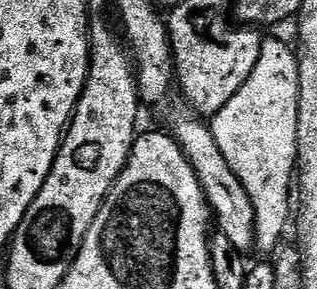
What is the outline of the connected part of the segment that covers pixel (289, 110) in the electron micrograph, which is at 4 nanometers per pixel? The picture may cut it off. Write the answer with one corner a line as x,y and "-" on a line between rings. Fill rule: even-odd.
264,38
261,45
261,57
257,57
257,65
253,73
233,93
229,105
215,115
209,122
213,137
217,137
217,149
225,153
225,161
229,161
229,169
237,173
241,185
249,193
253,209
257,213
255,226
255,246
261,252
271,251
283,239
287,231
287,222
293,219
293,176
297,171
299,146
297,145
297,113
299,112
299,57
279,39

